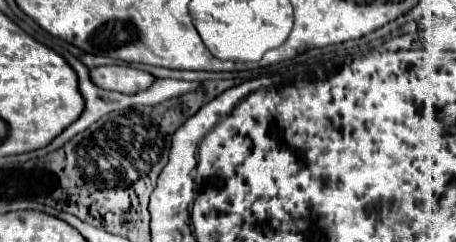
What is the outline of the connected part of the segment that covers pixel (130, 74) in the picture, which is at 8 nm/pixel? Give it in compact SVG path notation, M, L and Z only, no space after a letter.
M107 65L107 67L95 67L89 71L91 81L105 89L105 91L117 91L117 93L137 93L147 89L151 81L155 79L153 75L133 69L129 65Z

